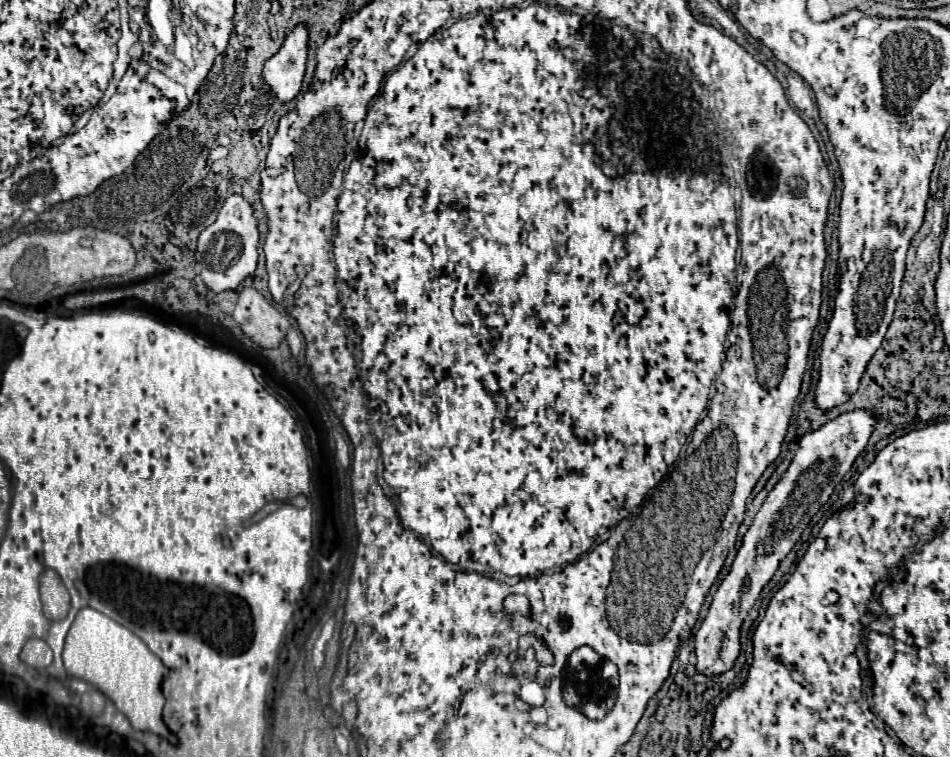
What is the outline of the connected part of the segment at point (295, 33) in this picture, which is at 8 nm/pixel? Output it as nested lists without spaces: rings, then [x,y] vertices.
[[[301,22],[287,32],[279,52],[271,56],[263,68],[263,80],[281,102],[289,102],[301,92],[307,68],[307,42],[309,26]]]

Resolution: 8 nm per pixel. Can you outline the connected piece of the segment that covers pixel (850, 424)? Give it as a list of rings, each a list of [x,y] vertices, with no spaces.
[[[853,410],[841,414],[839,418],[823,424],[819,430],[805,434],[799,442],[799,450],[779,480],[779,484],[769,492],[755,522],[743,536],[743,544],[735,556],[731,572],[723,578],[719,590],[713,596],[711,608],[695,634],[695,656],[697,670],[705,676],[727,672],[739,656],[739,628],[757,602],[761,590],[773,578],[779,562],[789,554],[795,542],[801,538],[811,516],[829,500],[835,486],[851,470],[855,458],[863,452],[869,442],[871,432],[879,414],[871,410]]]

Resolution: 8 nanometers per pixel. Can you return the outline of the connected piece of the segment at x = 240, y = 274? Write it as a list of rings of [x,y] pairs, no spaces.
[[[231,194],[223,202],[217,220],[201,232],[195,260],[197,272],[213,292],[235,290],[249,274],[255,272],[259,260],[259,222],[253,206],[241,194]]]

